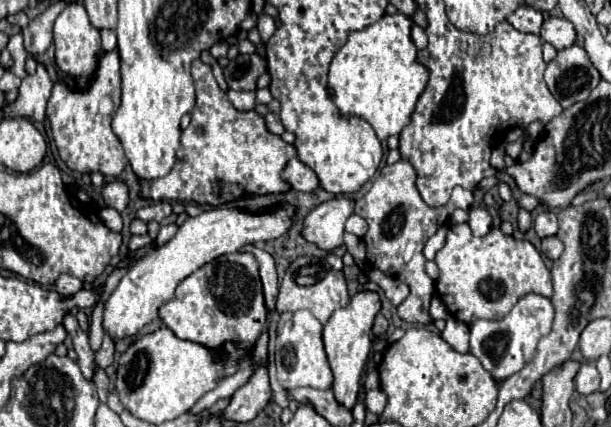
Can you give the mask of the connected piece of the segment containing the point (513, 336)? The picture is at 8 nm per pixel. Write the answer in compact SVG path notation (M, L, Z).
M534 293L522 297L508 317L500 321L480 319L470 325L470 353L482 363L482 367L492 375L496 383L502 383L510 375L518 373L528 361L532 361L536 345L544 333L552 327L552 303L546 297L536 297Z

